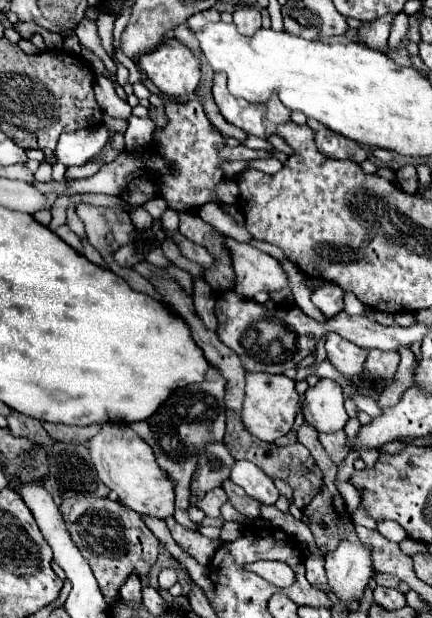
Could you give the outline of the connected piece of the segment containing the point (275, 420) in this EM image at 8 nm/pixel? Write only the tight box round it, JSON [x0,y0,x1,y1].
[242,373,302,443]

